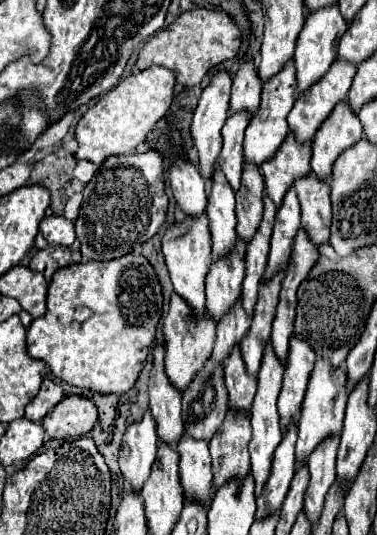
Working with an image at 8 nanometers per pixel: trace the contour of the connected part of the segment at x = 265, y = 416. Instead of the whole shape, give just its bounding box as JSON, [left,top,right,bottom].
[249,344,283,498]

